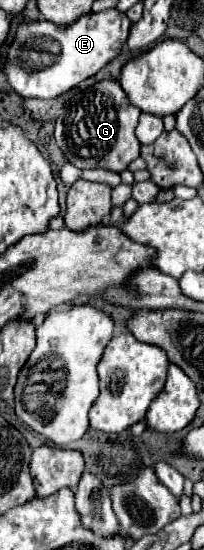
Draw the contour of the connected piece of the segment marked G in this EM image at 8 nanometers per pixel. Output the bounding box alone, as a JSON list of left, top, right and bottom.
[55,80,141,172]

